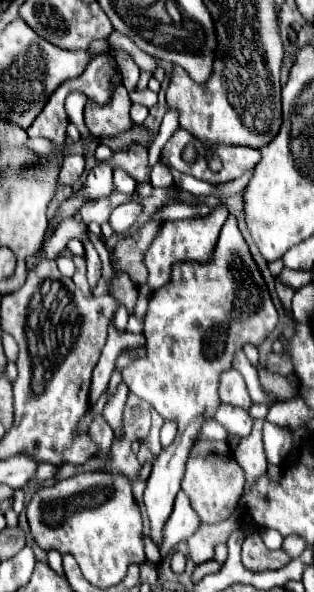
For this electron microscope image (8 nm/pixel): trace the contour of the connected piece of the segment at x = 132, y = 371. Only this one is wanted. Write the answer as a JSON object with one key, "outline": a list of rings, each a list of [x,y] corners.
{"outline":[[[232,214],[222,226],[210,264],[178,262],[172,268],[170,280],[152,292],[144,318],[148,354],[126,366],[122,378],[130,392],[156,408],[164,420],[178,422],[178,436],[160,452],[144,490],[150,532],[158,548],[162,544],[164,526],[172,514],[174,498],[180,492],[184,464],[194,436],[220,404],[220,374],[232,366],[234,354],[242,350],[246,342],[254,346],[262,344],[276,326],[278,312]]]}

